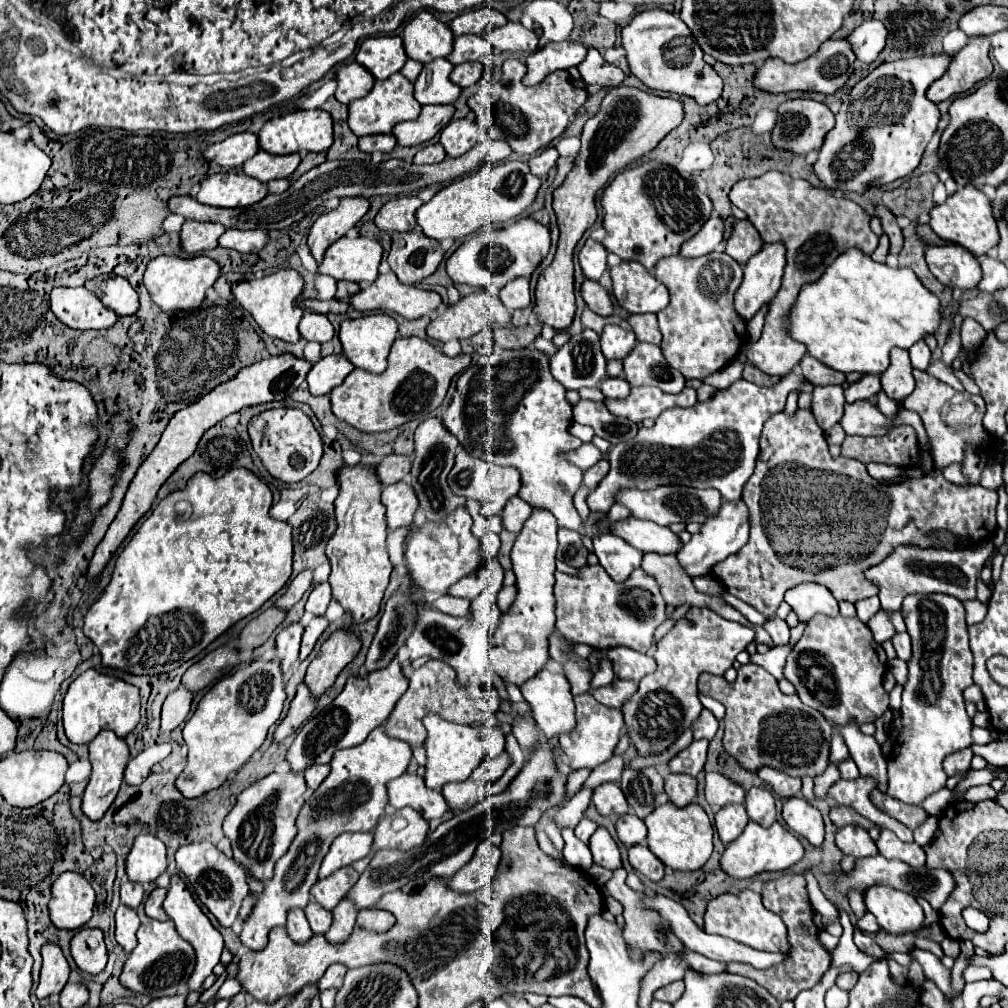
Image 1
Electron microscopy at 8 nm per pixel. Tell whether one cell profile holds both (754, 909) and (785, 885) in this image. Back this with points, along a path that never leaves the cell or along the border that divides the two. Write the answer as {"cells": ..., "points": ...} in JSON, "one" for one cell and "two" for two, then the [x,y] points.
{"cells":"two","points":[[759,889],[762,893],[764,906],[778,914],[788,927],[788,940],[791,946],[790,953],[788,954]]}

